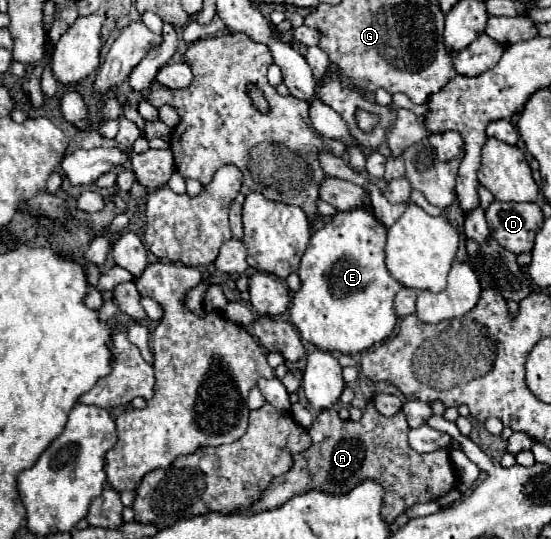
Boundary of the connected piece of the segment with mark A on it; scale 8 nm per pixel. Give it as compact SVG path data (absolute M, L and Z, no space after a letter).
M371 401L367 403L367 409L359 421L345 421L335 409L325 409L309 427L313 445L307 451L293 455L293 467L285 475L273 479L265 495L261 495L261 499L249 511L279 507L285 503L285 499L291 499L293 495L313 487L321 487L323 491L349 491L361 483L361 479L369 477L377 479L385 487L387 493L383 515L387 523L393 523L403 513L403 509L409 509L415 503L445 497L457 487L457 475L449 453L445 449L425 455L417 453L409 447L407 435L409 427L401 411L393 417L383 417L375 411Z

